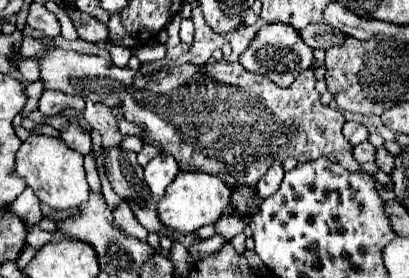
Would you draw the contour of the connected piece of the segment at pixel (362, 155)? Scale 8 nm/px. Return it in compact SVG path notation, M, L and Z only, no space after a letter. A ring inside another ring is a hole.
M363 141L359 143L355 149L353 149L353 155L359 163L367 163L367 161L373 161L375 159L375 147L369 143L369 141Z

